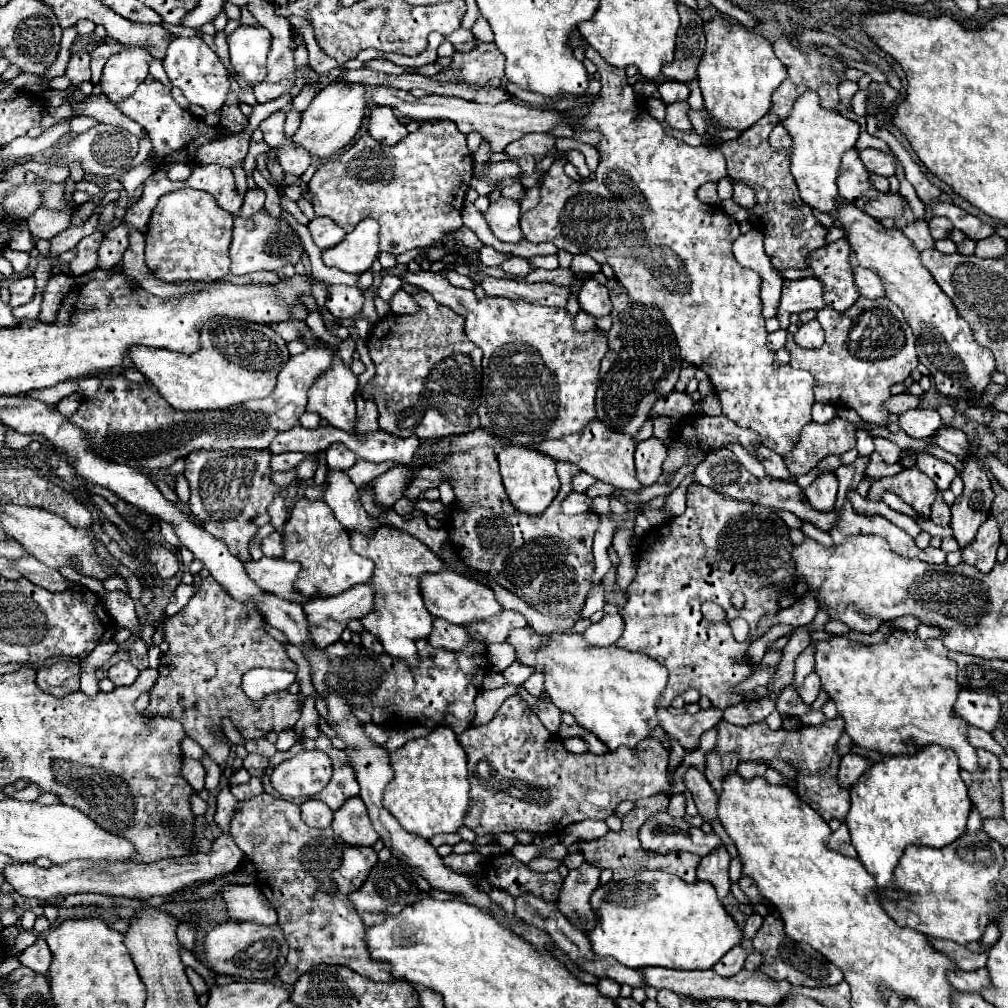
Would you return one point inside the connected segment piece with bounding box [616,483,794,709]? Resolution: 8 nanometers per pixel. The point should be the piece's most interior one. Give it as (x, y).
(718, 546)

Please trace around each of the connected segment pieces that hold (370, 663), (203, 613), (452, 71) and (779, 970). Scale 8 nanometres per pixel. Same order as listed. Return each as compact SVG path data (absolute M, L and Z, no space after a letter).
M426 639L418 641L420 665L418 669L410 669L406 661L394 661L386 653L372 653L370 649L354 643L334 643L326 647L326 655L330 657L330 673L326 673L326 681L330 681L330 689L338 689L342 697L350 697L350 705L362 709L372 715L372 723L384 725L386 715L396 717L400 723L418 721L418 719L442 719L442 725L454 729L460 735L474 719L474 697L482 689L484 677L490 672L488 647L486 643L474 643L470 649L462 649L462 653L450 653L448 649L434 649Z
M206 577L200 581L198 591L192 595L186 607L182 607L176 615L164 617L164 641L170 645L166 653L160 657L158 667L158 681L150 689L150 705L142 713L142 717L150 719L152 715L158 717L170 717L184 725L186 733L208 753L210 759L214 759L220 767L228 761L230 747L226 741L218 741L218 735L224 733L222 719L228 717L234 727L240 731L244 739L260 739L266 733L280 733L282 729L292 729L296 721L300 719L300 707L298 697L288 691L274 691L268 697L260 701L252 701L242 691L242 675L254 667L268 667L268 669L288 669L296 671L296 665L288 659L284 645L280 645L274 637L266 631L266 621L262 621L262 613L254 609L254 605L242 605L240 601L234 601L212 577Z
M480 43L470 53L454 53L452 65L442 75L464 77L472 87L484 87L492 77L504 77L504 57L494 43Z
M776 913L764 917L762 927L758 929L758 933L752 939L752 947L756 953L762 955L762 965L758 967L758 971L766 973L768 977L786 979L792 985L802 985L802 987L826 987L826 985L836 985L844 979L840 969L836 965L832 965L826 957L822 957L818 951L814 951L808 943L798 943L798 941L790 939L784 933L782 919Z

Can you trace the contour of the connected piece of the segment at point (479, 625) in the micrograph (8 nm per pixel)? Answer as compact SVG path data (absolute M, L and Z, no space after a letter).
M502 611L492 621L474 621L474 625L464 625L464 627L470 629L470 633L474 633L476 641L498 639L498 641L486 641L486 643L506 643L510 631L516 627L524 627L524 625L526 625L524 615L516 611Z

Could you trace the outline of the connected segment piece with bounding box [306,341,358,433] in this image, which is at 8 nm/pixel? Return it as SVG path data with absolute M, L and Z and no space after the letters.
M326 341L324 345L330 345L330 349L334 349L334 365L330 365L330 369L326 369L326 373L318 377L318 381L314 381L314 385L308 389L306 409L328 419L330 425L352 433L352 423L356 417L354 391L358 377L340 359L336 345Z

